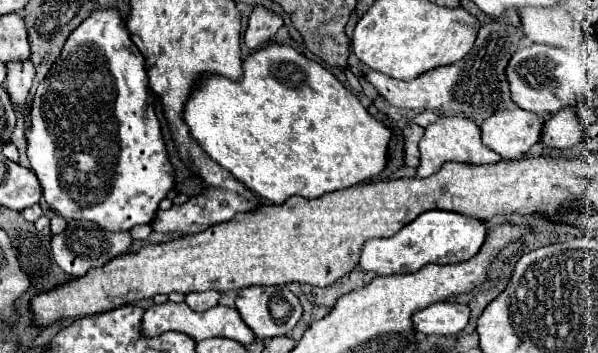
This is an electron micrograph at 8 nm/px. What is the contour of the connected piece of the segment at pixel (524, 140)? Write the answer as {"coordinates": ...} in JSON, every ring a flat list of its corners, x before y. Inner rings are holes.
{"coordinates":[[524,109,498,111,482,123,482,141,502,159,520,159,540,141,544,119]]}

